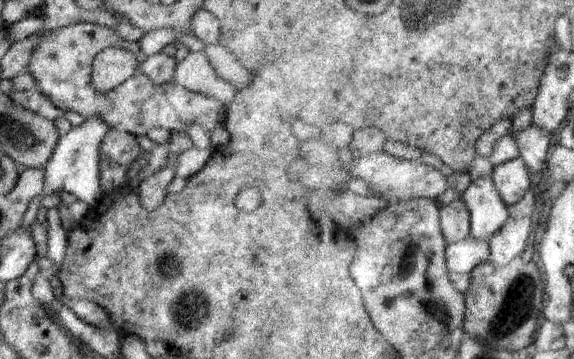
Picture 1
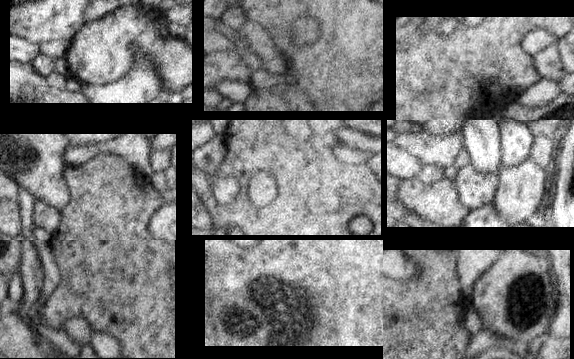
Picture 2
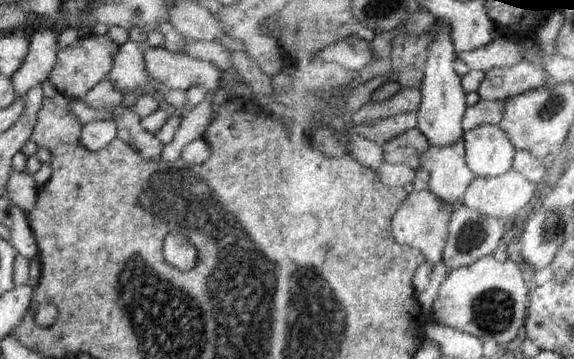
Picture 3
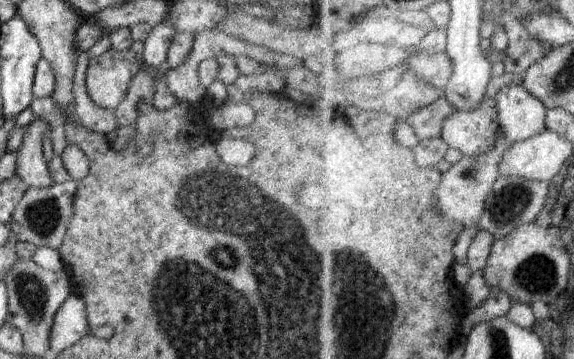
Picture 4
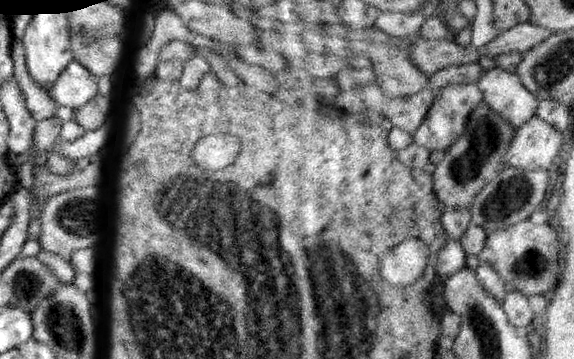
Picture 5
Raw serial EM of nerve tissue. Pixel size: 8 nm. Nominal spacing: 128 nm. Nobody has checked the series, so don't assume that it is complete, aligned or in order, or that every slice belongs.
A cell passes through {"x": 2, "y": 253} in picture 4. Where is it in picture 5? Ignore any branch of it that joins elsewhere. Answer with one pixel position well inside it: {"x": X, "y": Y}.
{"x": 26, "y": 282}

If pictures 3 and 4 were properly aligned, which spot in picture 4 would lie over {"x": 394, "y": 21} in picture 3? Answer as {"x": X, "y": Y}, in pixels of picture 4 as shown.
{"x": 412, "y": 1}

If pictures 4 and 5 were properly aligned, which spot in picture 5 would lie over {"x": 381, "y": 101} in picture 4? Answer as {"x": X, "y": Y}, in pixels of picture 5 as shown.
{"x": 370, "y": 100}

